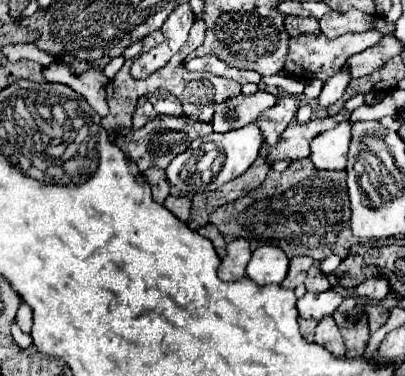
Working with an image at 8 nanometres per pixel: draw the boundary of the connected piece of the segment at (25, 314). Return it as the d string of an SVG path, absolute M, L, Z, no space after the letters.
M26 303L20 305L18 315L16 315L16 323L18 323L18 327L20 327L24 333L30 333L30 329L32 329L32 309L26 307Z

